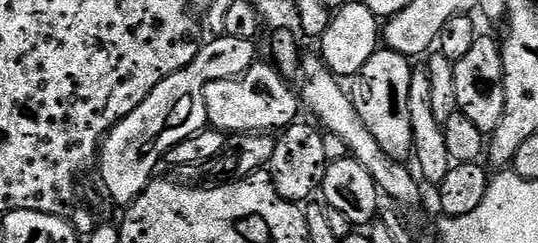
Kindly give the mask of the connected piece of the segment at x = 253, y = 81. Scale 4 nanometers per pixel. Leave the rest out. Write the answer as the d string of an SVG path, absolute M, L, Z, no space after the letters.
M262 60L238 78L221 78L210 81L205 88L205 105L208 120L214 129L228 135L250 134L252 132L279 132L300 117L301 98L274 65L266 66Z

